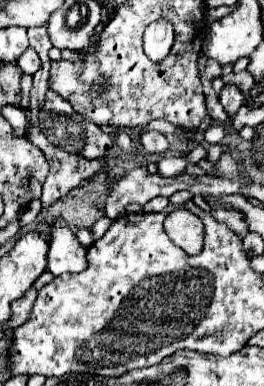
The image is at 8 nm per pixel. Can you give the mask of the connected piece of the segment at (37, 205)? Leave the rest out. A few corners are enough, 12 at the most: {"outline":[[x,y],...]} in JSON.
{"outline":[[40,199],[30,203],[20,220],[20,227],[32,223],[42,208]]}

